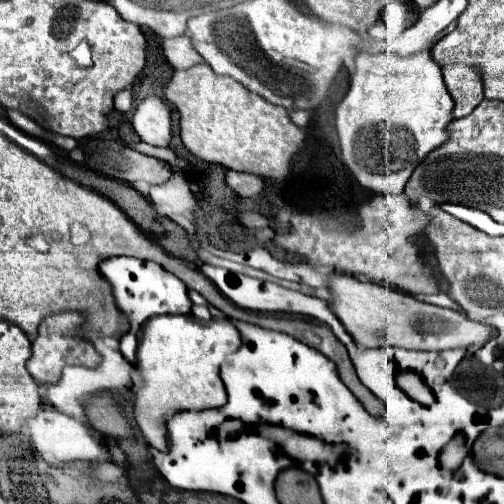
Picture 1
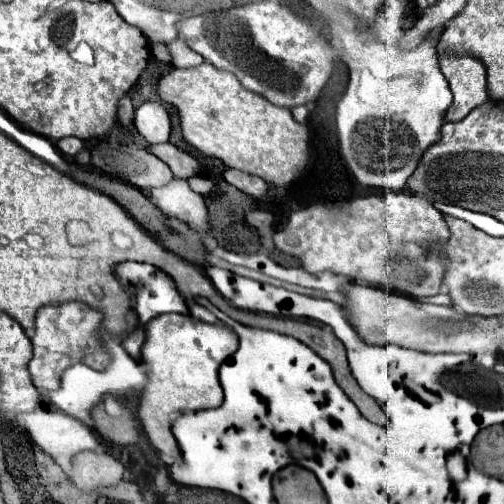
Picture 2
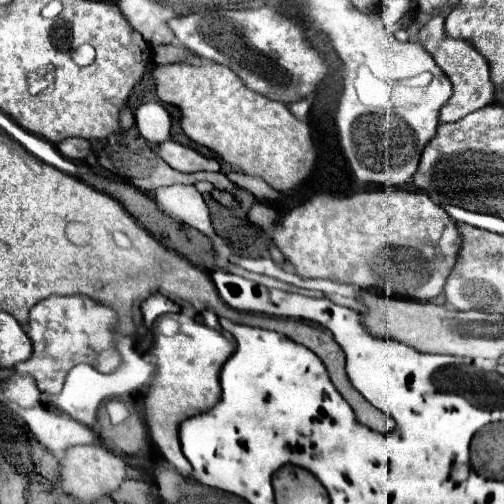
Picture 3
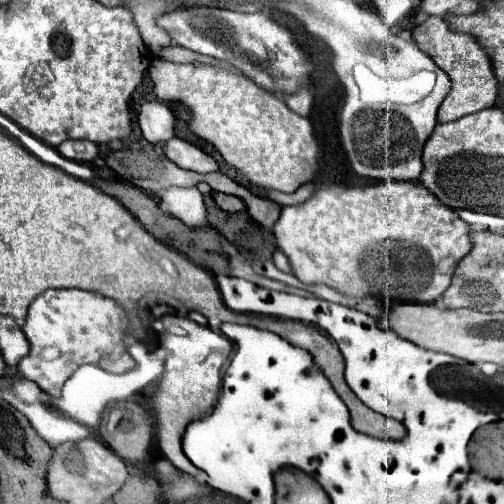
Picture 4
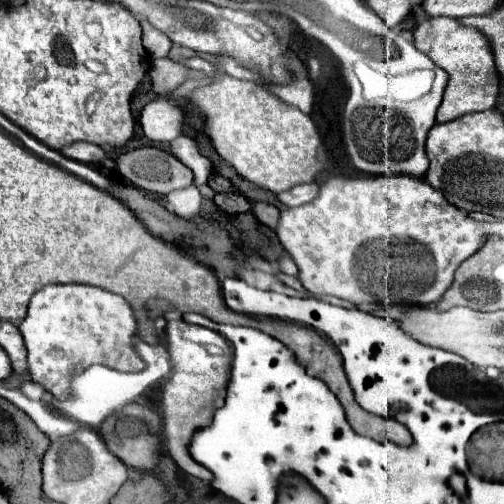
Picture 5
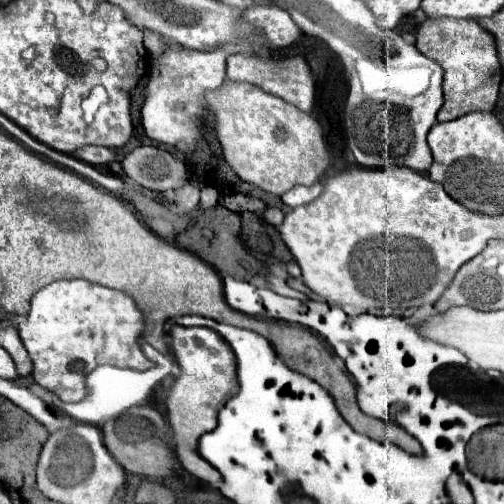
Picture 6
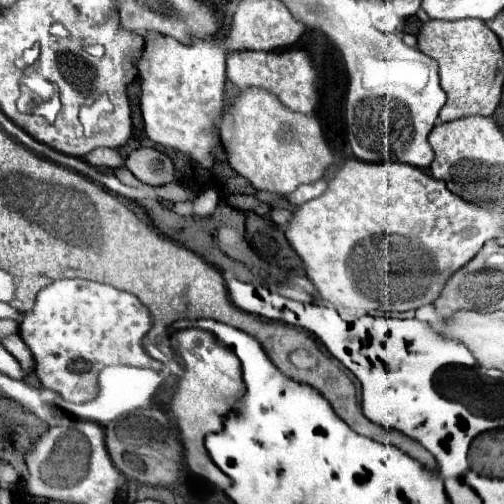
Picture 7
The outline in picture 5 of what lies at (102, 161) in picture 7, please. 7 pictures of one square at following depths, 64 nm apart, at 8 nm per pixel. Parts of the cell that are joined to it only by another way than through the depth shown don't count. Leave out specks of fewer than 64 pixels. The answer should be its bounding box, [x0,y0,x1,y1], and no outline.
[60,142,106,164]

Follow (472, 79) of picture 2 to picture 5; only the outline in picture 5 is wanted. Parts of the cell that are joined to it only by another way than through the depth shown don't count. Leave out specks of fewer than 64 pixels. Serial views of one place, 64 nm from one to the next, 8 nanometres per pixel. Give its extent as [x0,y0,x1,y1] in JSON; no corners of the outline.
[414,18,500,122]

